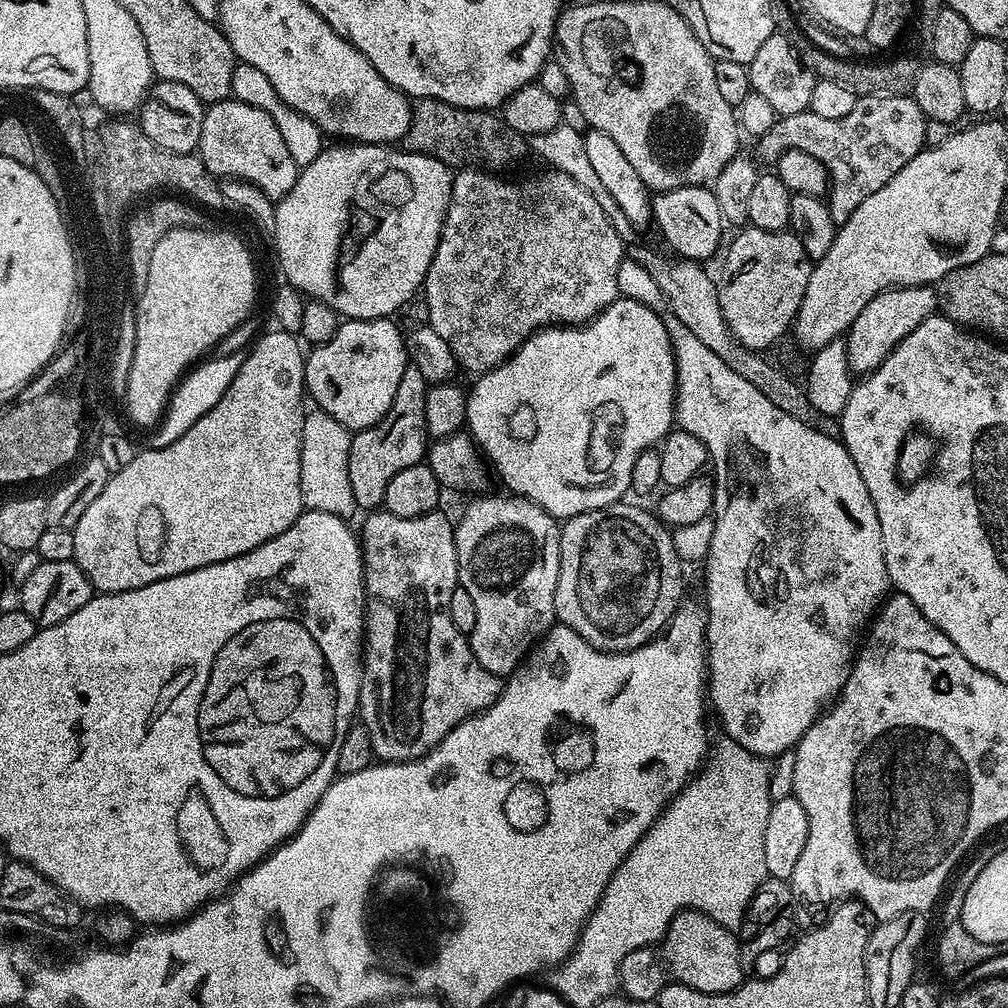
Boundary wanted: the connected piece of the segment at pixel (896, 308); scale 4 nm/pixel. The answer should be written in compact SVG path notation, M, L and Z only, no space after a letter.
M915 284L909 288L890 288L886 292L879 292L874 299L866 302L862 314L854 318L846 333L848 360L851 371L856 374L867 374L875 370L910 334L910 330L922 326L926 318L937 315L936 289L927 284Z

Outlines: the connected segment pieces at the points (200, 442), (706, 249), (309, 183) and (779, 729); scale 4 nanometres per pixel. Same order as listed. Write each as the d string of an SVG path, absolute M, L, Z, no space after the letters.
M283 330L268 332L264 337L251 345L241 369L235 375L234 380L227 387L225 394L219 399L218 404L202 418L198 418L190 430L182 434L176 442L170 443L165 448L145 447L137 451L134 462L129 462L123 470L111 473L102 494L86 506L86 514L78 518L76 527L72 529L74 534L74 554L72 559L82 570L82 574L88 576L93 589L97 593L125 592L126 590L138 590L142 586L150 586L150 582L158 582L162 578L174 578L178 574L186 574L190 570L198 570L202 566L210 566L218 562L226 562L230 558L238 558L258 546L262 546L270 538L282 534L305 511L302 502L302 486L300 485L300 451L302 450L302 426L306 415L306 389L304 386L304 362L305 349L301 341L293 333Z
M695 184L655 193L652 196L652 219L654 228L664 235L665 242L676 251L673 253L677 257L706 262L714 252L721 251L720 239L724 236L726 222L722 210L718 210L718 198L711 187Z
M336 142L333 146L325 147L323 152L318 154L318 158L314 158L314 162L310 162L310 166L300 169L298 178L294 182L292 189L287 192L281 200L275 201L276 206L276 224L271 228L271 235L276 235L276 256L280 259L280 268L284 271L284 276L291 287L296 288L305 297L321 300L326 302L326 306L330 306L336 312L340 313L341 317L349 320L382 320L385 318L395 317L396 311L411 298L412 295L419 293L424 286L424 279L426 274L430 270L430 262L434 258L434 254L438 250L438 242L440 241L440 235L442 234L442 226L444 225L444 219L446 218L446 210L450 206L450 194L452 193L452 178L454 175L453 169L449 165L445 164L442 160L435 160L433 156L424 156L420 152L406 152L396 146L389 146L386 144L358 144L355 142Z
M625 258L618 266L618 290L625 300L642 302L650 310L654 310L662 318L672 343L672 353L676 359L676 414L675 423L679 431L694 434L706 446L711 467L716 467L714 483L716 497L712 503L714 513L714 539L710 542L708 558L703 565L704 588L708 591L706 611L708 613L708 675L706 686L710 691L710 704L716 707L720 715L723 735L728 736L738 746L750 750L761 758L779 758L791 753L797 742L802 738L809 726L819 720L822 713L835 701L844 689L846 678L852 669L852 661L858 655L858 641L862 633L869 627L882 601L889 595L890 585L886 574L886 554L882 550L882 526L878 522L878 510L874 510L874 502L870 498L870 490L866 490L866 482L862 482L862 474L858 474L858 466L854 466L854 458L844 449L843 443L834 437L827 437L815 428L806 426L796 418L782 412L774 406L762 391L752 382L734 373L689 329L678 320L674 310L668 304L666 294L658 286L654 278L643 270L634 260Z

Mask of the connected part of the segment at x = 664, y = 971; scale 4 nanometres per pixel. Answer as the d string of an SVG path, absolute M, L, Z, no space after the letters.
M685 910L670 922L668 932L659 944L651 948L634 950L620 967L620 988L632 1000L656 1000L660 991L670 983L685 984L703 992L732 992L746 979L745 961L740 959L739 939L729 929L722 927L704 912Z

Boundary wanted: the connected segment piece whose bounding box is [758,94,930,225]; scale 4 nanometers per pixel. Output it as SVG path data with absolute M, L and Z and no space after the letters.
M861 95L856 101L854 110L850 110L850 114L845 114L842 118L822 118L813 112L799 112L798 114L790 114L789 116L779 117L774 126L770 126L770 130L764 136L759 137L760 152L768 159L768 162L775 162L782 154L786 154L786 150L806 150L806 154L814 154L814 158L818 158L818 162L822 162L824 169L828 171L828 179L830 181L831 195L836 195L836 204L834 200L834 215L837 225L846 222L846 218L850 218L850 214L854 210L858 210L858 206L862 206L862 202L866 202L866 198L870 198L870 194L875 194L878 190L882 190L882 186L886 186L886 182L890 182L890 178L894 178L894 174L898 174L898 170L902 170L902 166L906 166L906 162L910 162L910 158L914 158L919 152L924 151L928 136L928 128L930 129L930 121L922 114L922 110L918 110L918 102L912 99L911 95L900 96L863 96Z

